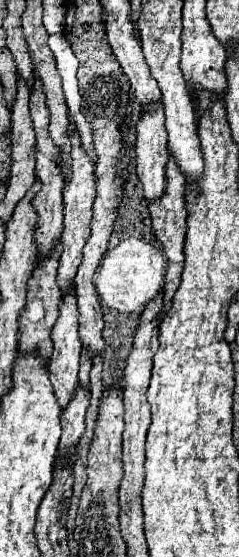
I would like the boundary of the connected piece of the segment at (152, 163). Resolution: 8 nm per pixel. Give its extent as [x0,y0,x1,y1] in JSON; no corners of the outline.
[135,104,167,204]

